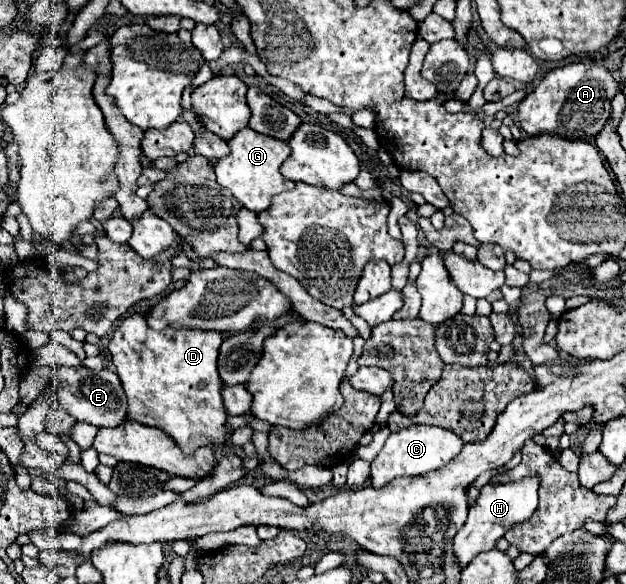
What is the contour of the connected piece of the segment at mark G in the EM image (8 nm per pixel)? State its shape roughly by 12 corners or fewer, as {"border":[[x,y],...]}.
{"border":[[242,128],[216,180],[252,212],[294,180],[280,172],[284,140]]}

